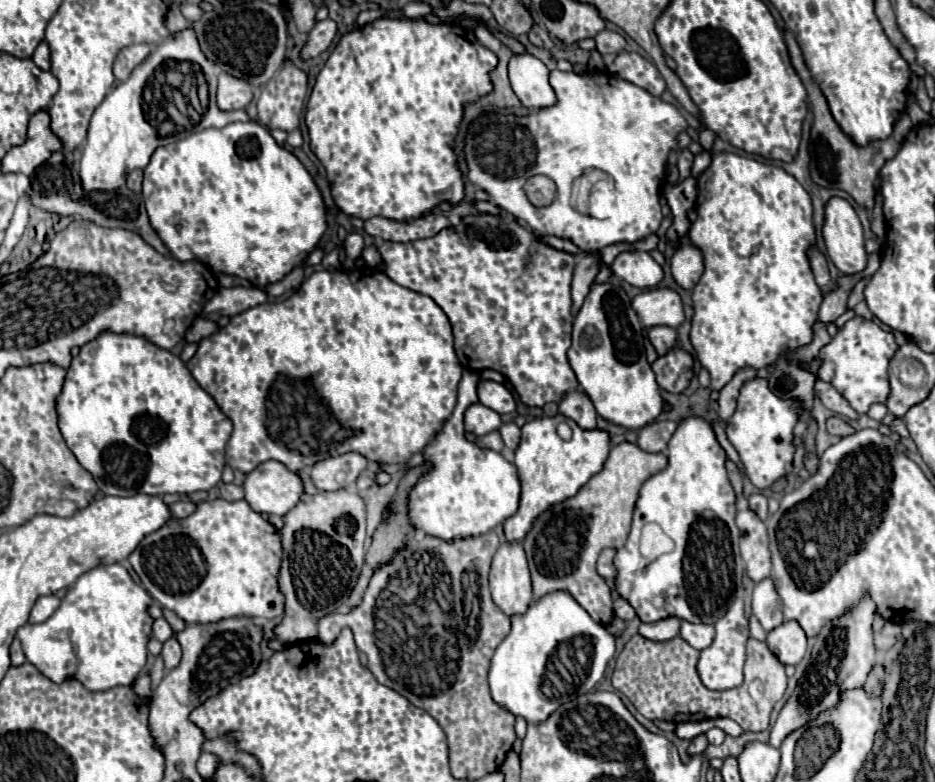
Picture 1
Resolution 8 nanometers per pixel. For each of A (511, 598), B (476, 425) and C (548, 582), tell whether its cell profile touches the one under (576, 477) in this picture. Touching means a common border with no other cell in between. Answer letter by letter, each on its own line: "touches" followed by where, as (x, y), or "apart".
A: touches (512, 540)
B: apart
C: touches (567, 497)

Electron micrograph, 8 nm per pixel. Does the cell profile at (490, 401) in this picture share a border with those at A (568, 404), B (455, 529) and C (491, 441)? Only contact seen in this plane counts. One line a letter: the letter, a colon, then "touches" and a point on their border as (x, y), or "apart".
A: apart
B: touches (476, 390)
C: apart

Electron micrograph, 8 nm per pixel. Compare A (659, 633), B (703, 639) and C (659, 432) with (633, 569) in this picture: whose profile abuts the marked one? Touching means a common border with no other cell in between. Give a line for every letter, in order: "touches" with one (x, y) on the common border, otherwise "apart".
A: touches (662, 619)
B: touches (697, 623)
C: touches (671, 437)

